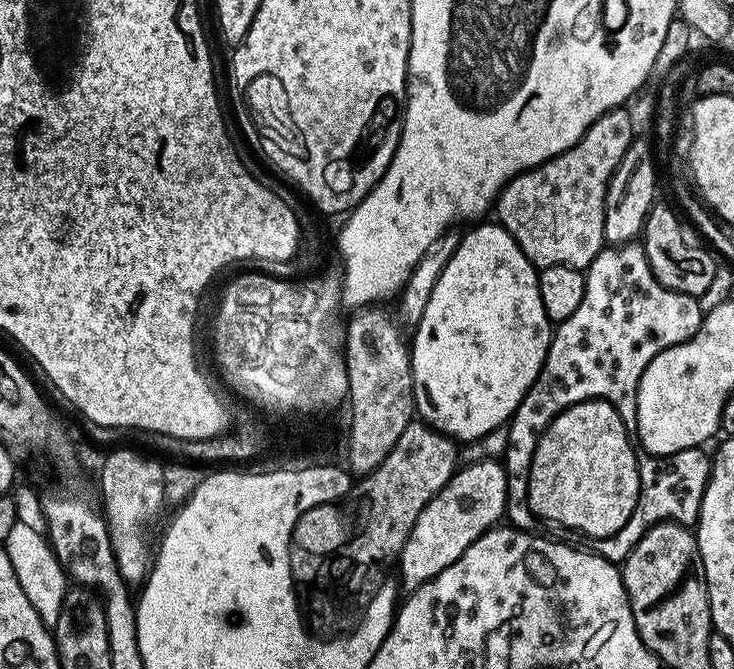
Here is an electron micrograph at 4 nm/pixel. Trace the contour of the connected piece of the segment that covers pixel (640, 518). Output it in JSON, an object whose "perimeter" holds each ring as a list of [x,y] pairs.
{"perimeter":[[[640,438],[628,440],[630,454],[638,462],[638,478],[640,484],[641,503],[638,510],[630,510],[626,524],[612,532],[612,541],[592,542],[587,551],[595,552],[604,560],[622,562],[634,550],[636,543],[643,538],[644,531],[653,524],[662,524],[665,520],[675,520],[692,526],[700,514],[700,499],[704,488],[708,485],[709,453],[700,448],[687,448],[672,456],[652,456],[640,445]]]}

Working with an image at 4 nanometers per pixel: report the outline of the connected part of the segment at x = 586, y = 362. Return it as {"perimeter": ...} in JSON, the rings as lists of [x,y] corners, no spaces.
{"perimeter":[[[639,243],[601,248],[584,272],[586,294],[570,318],[555,325],[542,370],[532,388],[522,398],[508,432],[507,515],[521,530],[530,530],[530,512],[524,512],[524,486],[530,450],[538,430],[562,404],[584,396],[604,400],[618,416],[624,436],[638,434],[636,395],[638,382],[650,362],[662,350],[688,340],[702,323],[701,301],[694,296],[670,290],[654,278],[650,262]]]}

